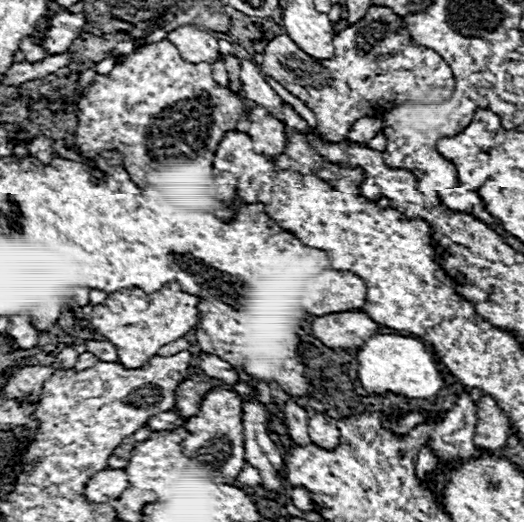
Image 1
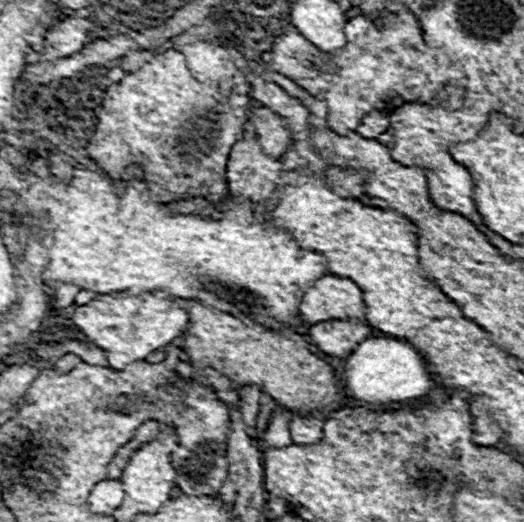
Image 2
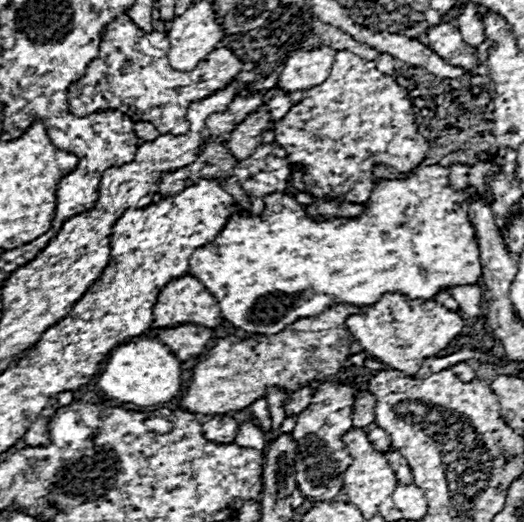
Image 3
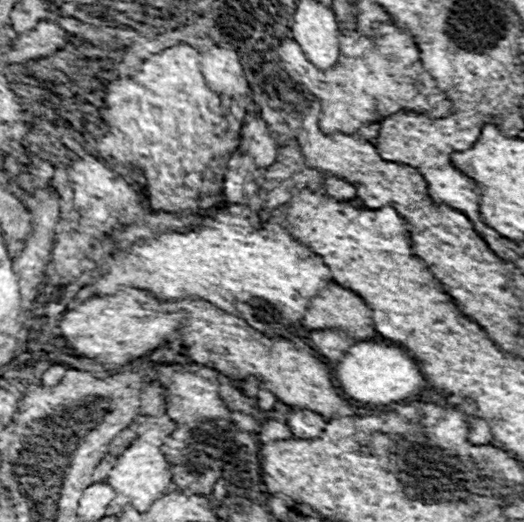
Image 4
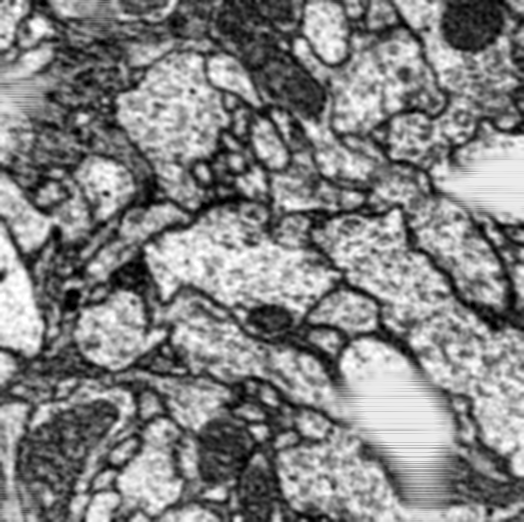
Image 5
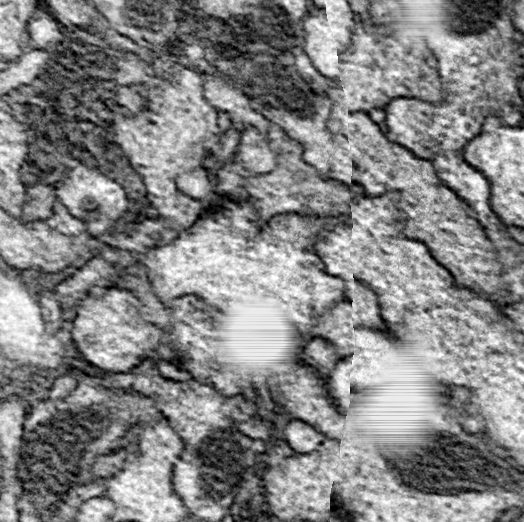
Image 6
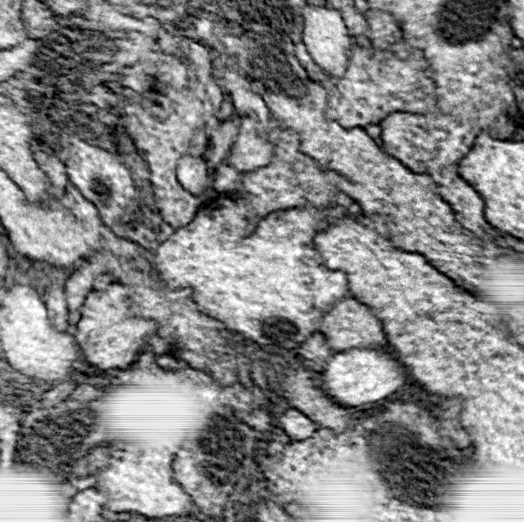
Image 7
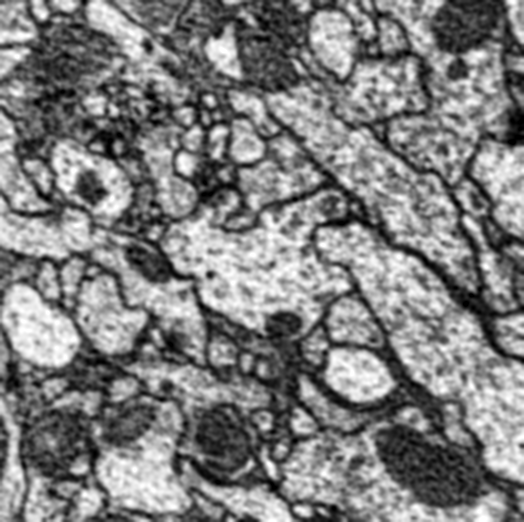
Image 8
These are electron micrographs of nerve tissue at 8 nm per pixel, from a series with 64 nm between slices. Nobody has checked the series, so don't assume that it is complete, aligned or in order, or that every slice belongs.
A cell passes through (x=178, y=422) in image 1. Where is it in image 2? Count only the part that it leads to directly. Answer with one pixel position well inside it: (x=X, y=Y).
(x=148, y=432)

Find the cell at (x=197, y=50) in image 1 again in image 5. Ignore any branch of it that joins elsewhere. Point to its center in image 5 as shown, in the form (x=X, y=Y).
(x=225, y=72)

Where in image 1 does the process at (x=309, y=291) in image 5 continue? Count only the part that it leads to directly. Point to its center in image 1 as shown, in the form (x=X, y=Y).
(x=80, y=226)

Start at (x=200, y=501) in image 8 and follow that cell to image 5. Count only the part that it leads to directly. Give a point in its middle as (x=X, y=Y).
(x=197, y=402)

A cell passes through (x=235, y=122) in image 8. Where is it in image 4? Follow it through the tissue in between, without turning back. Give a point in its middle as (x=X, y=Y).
(x=260, y=142)

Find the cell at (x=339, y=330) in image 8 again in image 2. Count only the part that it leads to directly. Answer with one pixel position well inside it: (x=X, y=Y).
(x=330, y=298)

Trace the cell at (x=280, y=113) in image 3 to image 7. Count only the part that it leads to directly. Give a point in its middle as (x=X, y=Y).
(x=223, y=144)

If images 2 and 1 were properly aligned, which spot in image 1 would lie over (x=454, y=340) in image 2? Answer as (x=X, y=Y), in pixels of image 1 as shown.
(x=465, y=340)

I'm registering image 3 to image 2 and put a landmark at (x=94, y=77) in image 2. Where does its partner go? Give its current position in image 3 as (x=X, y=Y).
(x=419, y=77)

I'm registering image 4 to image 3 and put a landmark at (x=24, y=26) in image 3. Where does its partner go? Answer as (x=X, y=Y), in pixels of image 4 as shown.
(x=501, y=33)

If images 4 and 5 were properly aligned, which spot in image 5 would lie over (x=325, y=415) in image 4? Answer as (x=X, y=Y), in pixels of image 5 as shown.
(x=331, y=415)

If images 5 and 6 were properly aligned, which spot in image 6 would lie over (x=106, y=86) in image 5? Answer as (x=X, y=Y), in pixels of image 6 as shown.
(x=104, y=97)

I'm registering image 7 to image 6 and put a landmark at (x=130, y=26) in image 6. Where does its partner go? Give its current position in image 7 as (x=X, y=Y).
(x=134, y=5)

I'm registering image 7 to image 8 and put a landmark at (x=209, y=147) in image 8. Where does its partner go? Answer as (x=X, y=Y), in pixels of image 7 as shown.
(x=210, y=151)

